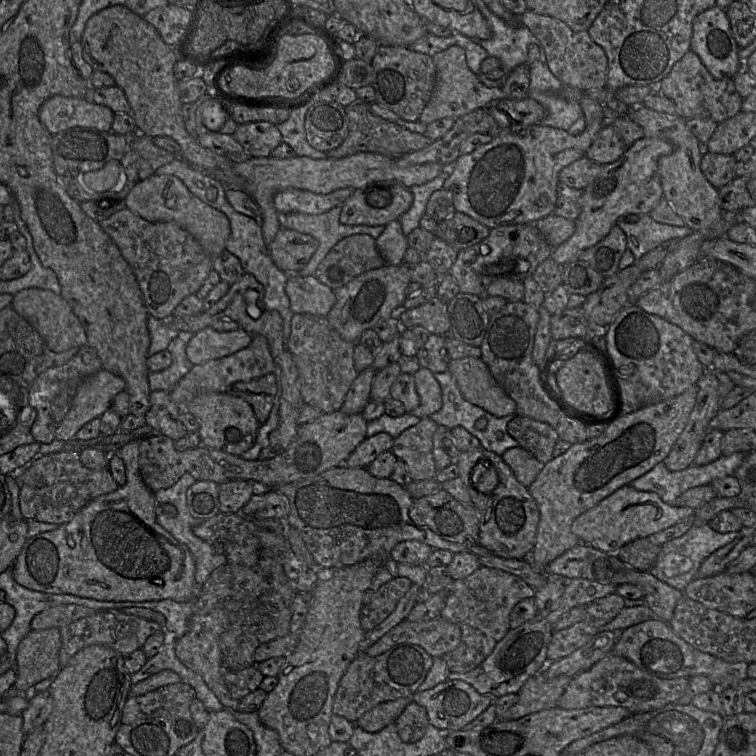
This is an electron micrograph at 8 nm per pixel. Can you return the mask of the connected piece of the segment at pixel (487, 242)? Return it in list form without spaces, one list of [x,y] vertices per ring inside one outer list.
[[[534,224],[501,225],[490,229],[488,237],[478,244],[459,251],[450,274],[461,293],[484,297],[486,288],[497,276],[521,281],[532,277],[538,265],[551,256],[553,249]]]

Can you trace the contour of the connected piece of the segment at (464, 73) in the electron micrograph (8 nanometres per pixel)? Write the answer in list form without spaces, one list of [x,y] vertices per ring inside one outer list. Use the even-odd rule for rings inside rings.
[[[450,46],[432,56],[436,70],[436,80],[432,96],[425,105],[419,121],[429,124],[441,118],[458,118],[479,108],[487,108],[498,100],[504,99],[502,88],[490,88],[482,84],[466,62],[465,51],[460,46]]]

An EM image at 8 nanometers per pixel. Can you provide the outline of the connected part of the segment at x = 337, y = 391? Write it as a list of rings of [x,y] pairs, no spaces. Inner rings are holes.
[[[306,313],[292,316],[287,349],[298,371],[299,389],[305,404],[323,413],[340,409],[358,374],[353,361],[354,345],[341,338],[326,317]]]

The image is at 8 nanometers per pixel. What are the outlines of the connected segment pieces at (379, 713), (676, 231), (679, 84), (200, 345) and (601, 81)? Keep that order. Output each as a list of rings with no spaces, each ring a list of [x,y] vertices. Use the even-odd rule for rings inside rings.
[[[402,697],[376,705],[363,714],[354,725],[369,733],[376,733],[387,725],[394,723],[405,707],[413,700],[411,697]]]
[[[649,214],[636,215],[640,215],[640,219],[636,223],[630,223],[620,218],[616,224],[625,233],[627,249],[633,253],[636,260],[665,241],[681,239],[695,232],[687,225],[678,227],[656,222]]]
[[[691,49],[674,64],[669,74],[659,82],[656,91],[674,102],[678,115],[684,120],[690,118],[708,118],[716,123],[720,123],[741,112],[743,101],[743,97],[736,90],[732,78],[714,78],[700,57]]]
[[[212,327],[193,334],[186,347],[186,355],[194,365],[219,359],[246,348],[252,336],[242,328],[219,332]]]
[[[530,9],[516,18],[540,41],[550,71],[563,85],[582,90],[606,87],[608,59],[603,48],[592,40],[588,32],[573,31],[563,21]]]

